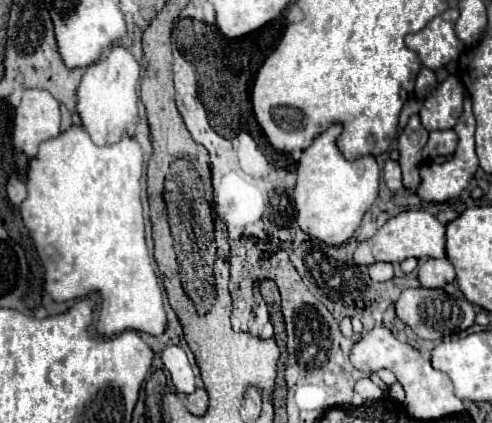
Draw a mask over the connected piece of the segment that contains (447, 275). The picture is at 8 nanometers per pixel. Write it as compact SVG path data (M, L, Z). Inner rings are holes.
M428 258L418 268L418 280L424 288L442 288L444 284L454 280L454 268L446 258Z

